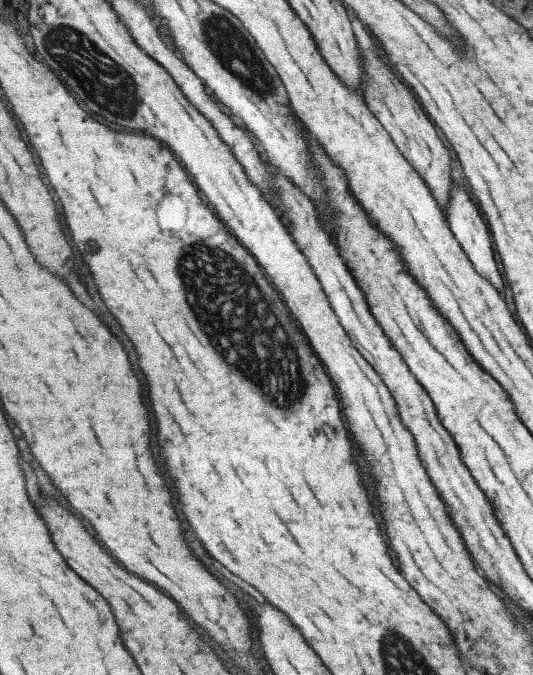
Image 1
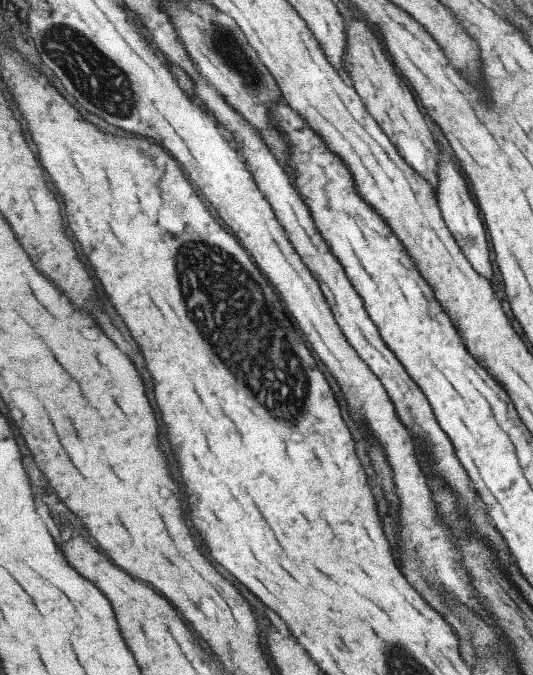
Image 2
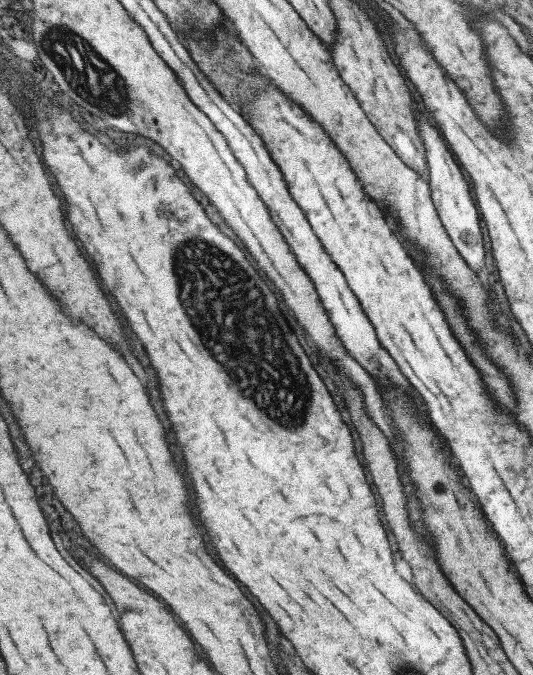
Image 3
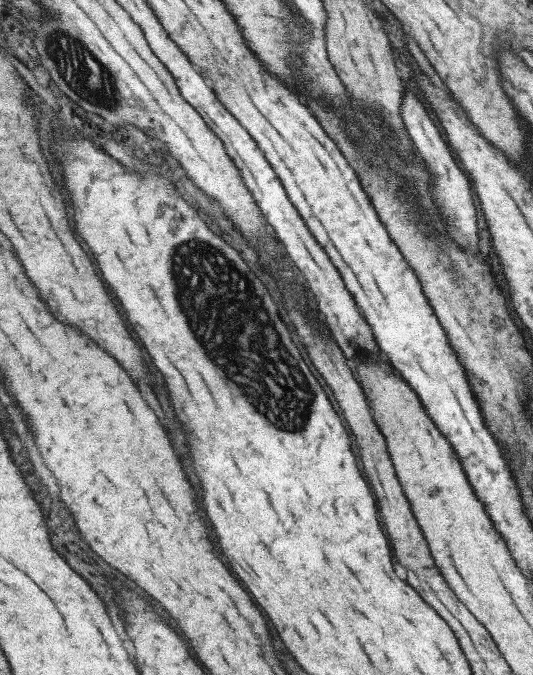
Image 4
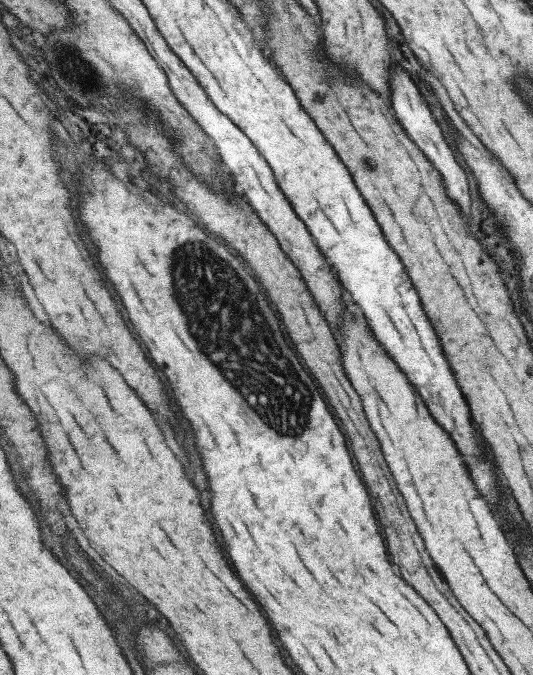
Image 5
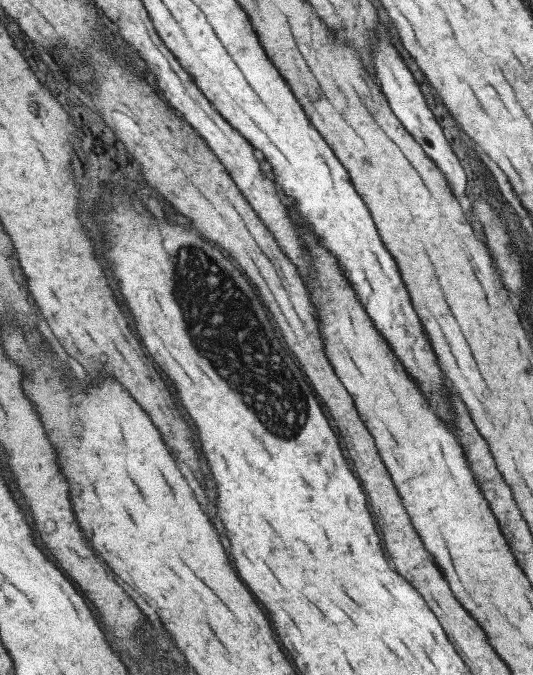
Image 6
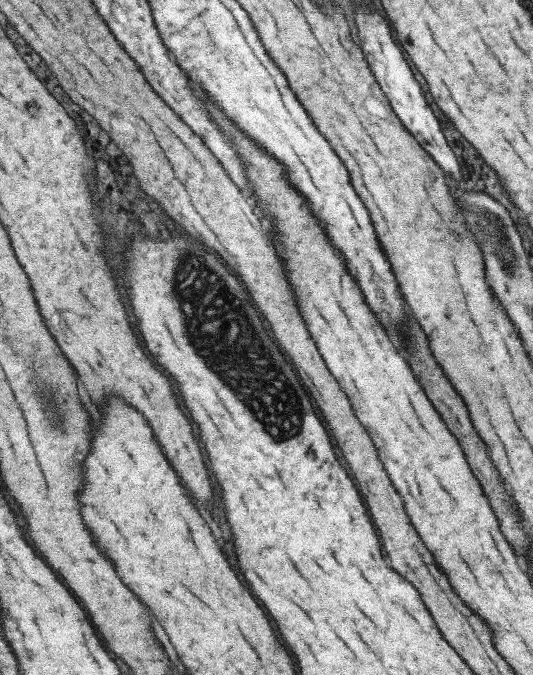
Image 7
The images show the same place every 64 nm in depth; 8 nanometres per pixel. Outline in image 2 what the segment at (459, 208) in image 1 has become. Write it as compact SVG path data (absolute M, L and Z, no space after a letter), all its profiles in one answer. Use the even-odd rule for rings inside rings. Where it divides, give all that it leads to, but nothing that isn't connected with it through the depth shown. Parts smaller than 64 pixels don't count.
M443 149L440 150L440 155L438 156L438 177L439 184L435 191L446 225L450 228L465 256L471 261L473 268L490 280L493 278L493 264L491 264L489 238L485 238L487 230L483 226L482 210L478 207L478 203L475 203L475 200L471 198L467 182L465 182L463 175L461 176L459 168L455 166L451 156Z

